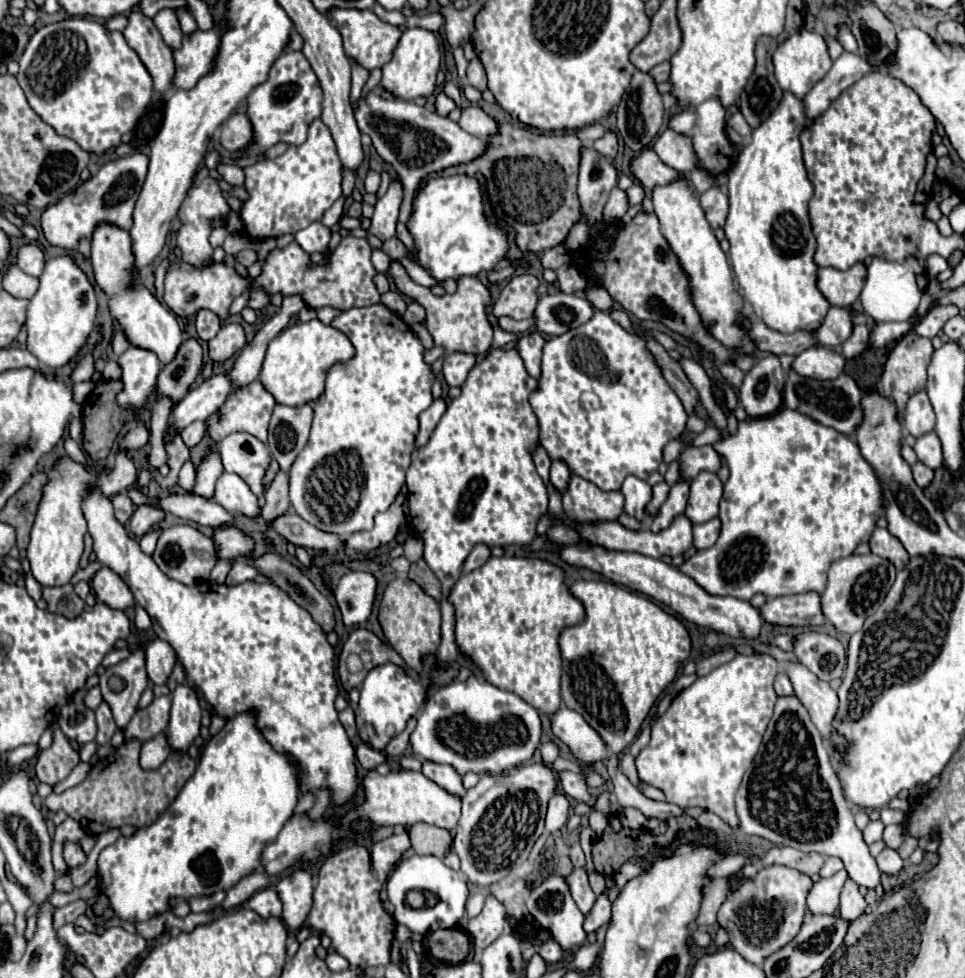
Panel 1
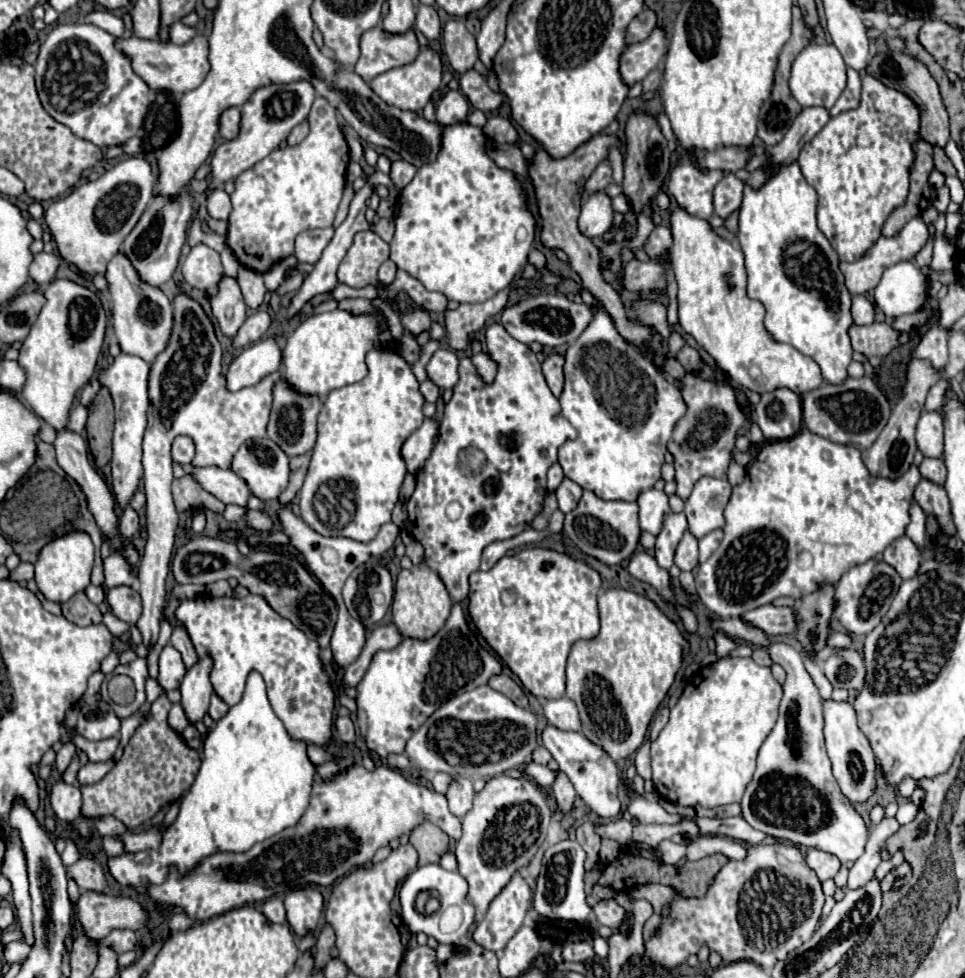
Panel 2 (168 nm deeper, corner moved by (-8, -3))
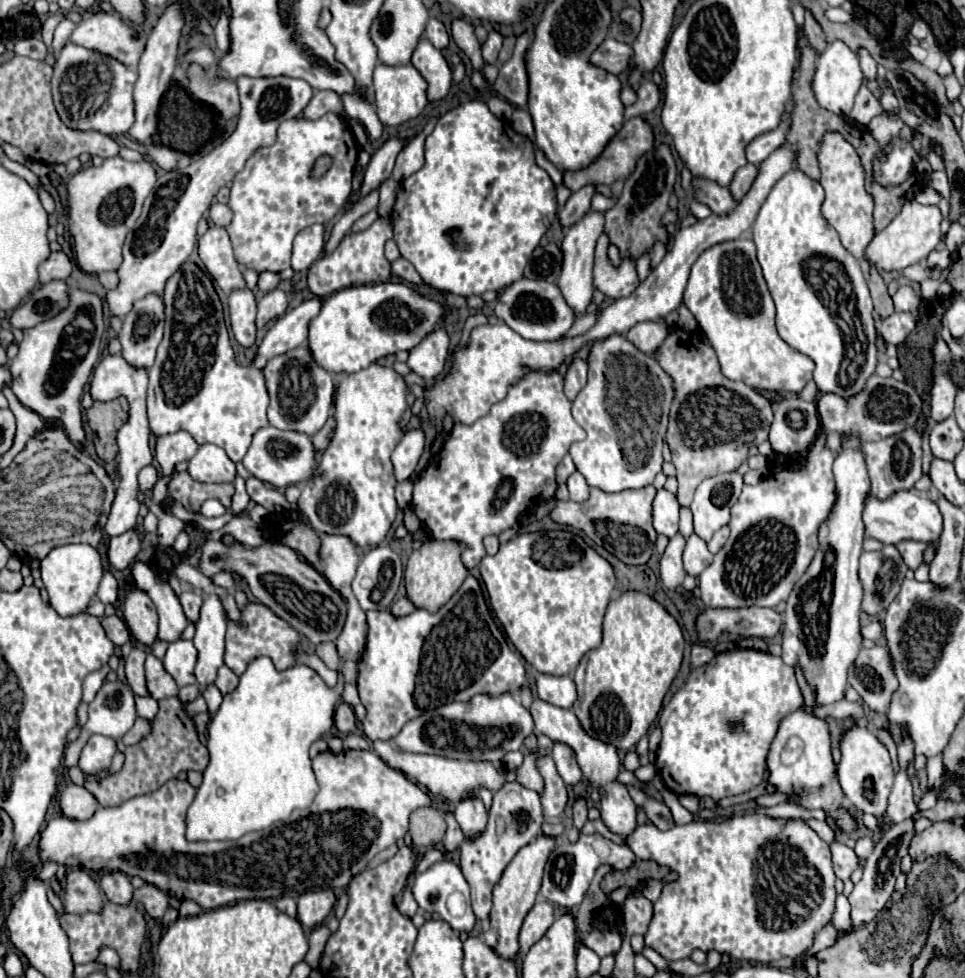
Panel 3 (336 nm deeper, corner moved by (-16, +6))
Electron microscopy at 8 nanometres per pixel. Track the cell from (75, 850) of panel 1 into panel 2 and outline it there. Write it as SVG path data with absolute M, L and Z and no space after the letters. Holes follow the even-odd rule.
M80 858L76 864L68 866L66 872L68 878L76 880L80 890L94 890L94 892L106 890L106 878L102 866L94 858Z

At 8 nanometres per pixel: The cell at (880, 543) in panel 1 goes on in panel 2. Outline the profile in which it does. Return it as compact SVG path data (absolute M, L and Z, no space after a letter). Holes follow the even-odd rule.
M900 536L884 550L884 562L896 568L902 578L914 578L918 574L922 556L908 536Z

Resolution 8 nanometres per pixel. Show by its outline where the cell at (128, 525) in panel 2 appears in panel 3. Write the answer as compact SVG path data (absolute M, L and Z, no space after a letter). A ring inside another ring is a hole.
M128 531L124 535L118 535L118 537L110 539L108 551L106 551L106 559L108 559L112 569L124 571L124 569L128 569L134 563L138 551L140 551L138 533L136 531Z

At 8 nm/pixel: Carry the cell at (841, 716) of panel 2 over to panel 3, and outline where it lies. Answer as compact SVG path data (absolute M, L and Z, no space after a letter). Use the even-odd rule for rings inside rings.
M854 725L852 729L848 729L844 733L840 751L842 751L842 761L838 765L838 779L840 779L840 787L846 795L846 799L862 813L870 813L874 817L884 817L886 807L888 807L888 795L894 785L894 769L892 769L888 751L874 737L872 731L868 731L866 727L860 727L860 725Z

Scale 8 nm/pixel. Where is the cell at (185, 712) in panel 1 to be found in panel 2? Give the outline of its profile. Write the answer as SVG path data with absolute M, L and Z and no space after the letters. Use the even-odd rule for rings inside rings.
M208 658L196 662L184 676L182 684L180 684L180 692L182 692L182 708L190 720L190 724L202 722L202 718L208 714L208 706L210 706L210 696L212 696L212 684L208 678L212 662Z

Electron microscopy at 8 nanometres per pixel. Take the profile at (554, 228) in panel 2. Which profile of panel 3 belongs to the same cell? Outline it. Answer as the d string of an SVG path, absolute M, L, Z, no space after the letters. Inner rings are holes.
M634 117L630 121L624 121L620 133L610 141L610 145L598 157L598 161L594 161L590 167L584 167L580 171L568 171L568 173L564 173L564 185L570 191L578 191L578 189L586 187L588 183L612 185L618 179L628 179L628 175L634 171L640 155L652 151L652 147L654 147L654 133L652 133L650 123L644 117ZM642 141L644 141L644 147L642 147Z

